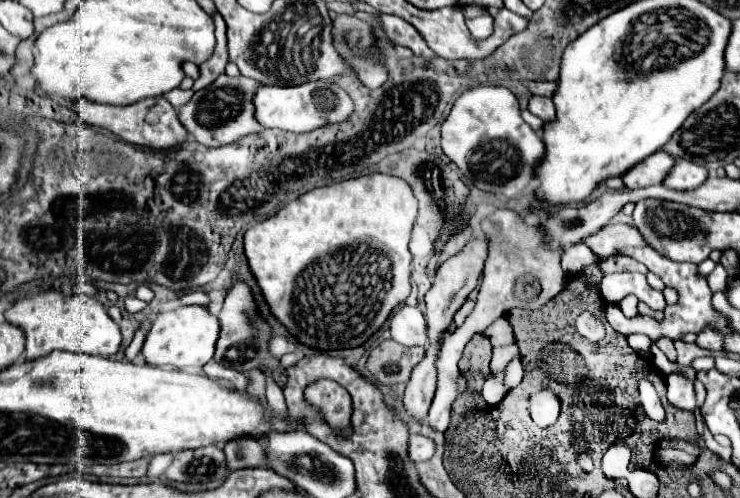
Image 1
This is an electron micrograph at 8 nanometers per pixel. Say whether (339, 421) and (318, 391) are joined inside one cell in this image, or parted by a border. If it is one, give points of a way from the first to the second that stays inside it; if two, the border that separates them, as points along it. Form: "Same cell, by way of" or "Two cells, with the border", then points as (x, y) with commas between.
Same cell, by way of (334, 417)

